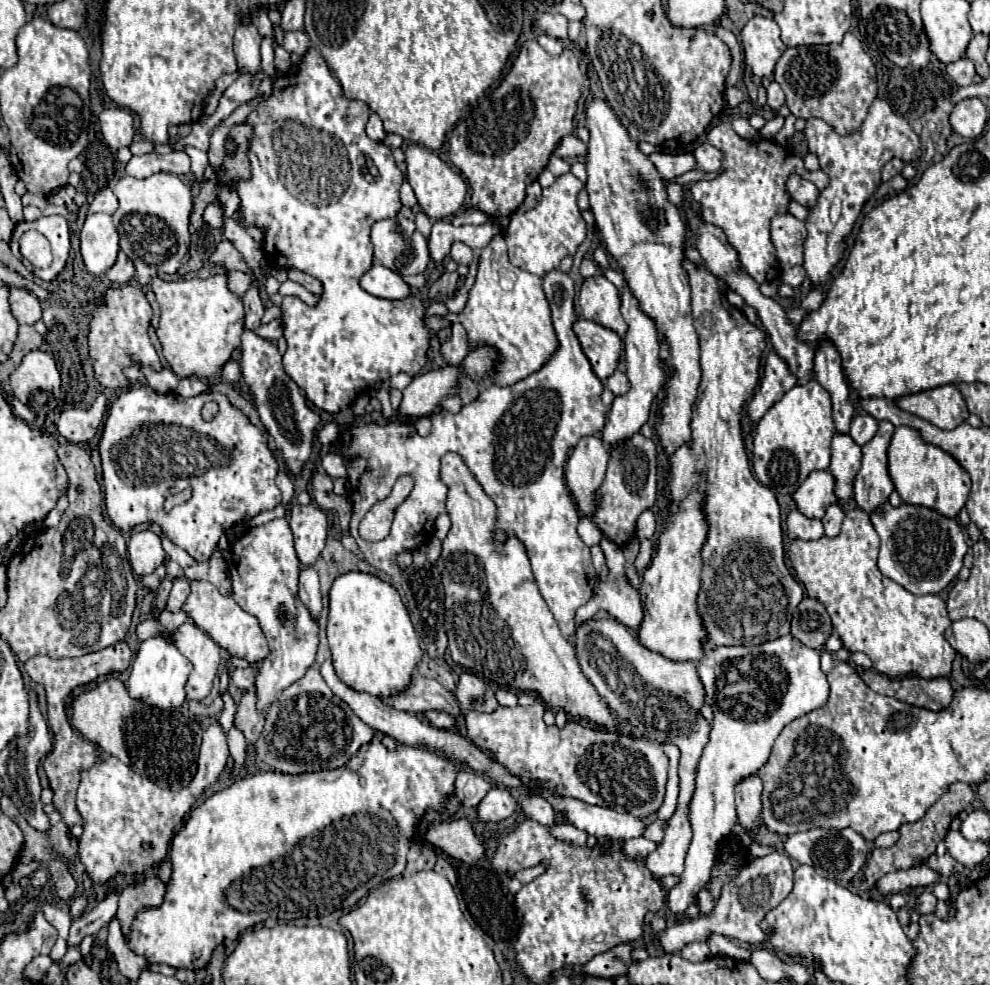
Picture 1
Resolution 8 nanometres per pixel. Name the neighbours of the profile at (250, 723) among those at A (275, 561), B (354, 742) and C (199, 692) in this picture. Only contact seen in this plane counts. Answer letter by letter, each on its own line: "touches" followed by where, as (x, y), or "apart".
A: touches (257, 702)
B: touches (259, 734)
C: apart

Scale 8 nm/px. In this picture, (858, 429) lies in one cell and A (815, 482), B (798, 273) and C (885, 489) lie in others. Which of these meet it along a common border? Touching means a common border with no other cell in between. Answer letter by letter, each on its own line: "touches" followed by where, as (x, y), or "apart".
A: apart
B: apart
C: touches (873, 436)

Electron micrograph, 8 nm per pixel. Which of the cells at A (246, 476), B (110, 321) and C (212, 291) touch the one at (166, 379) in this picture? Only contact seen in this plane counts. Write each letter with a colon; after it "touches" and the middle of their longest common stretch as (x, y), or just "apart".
A: touches (159, 392)
B: touches (150, 368)
C: touches (174, 372)

